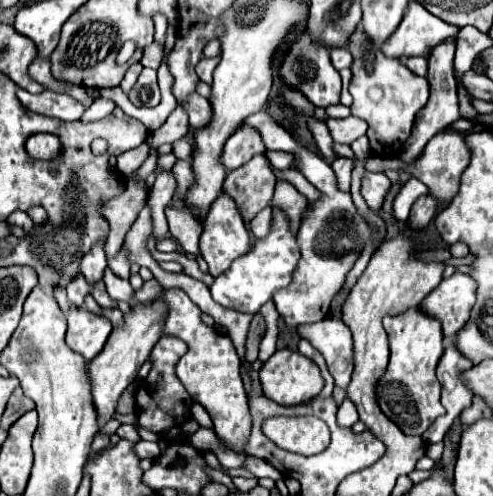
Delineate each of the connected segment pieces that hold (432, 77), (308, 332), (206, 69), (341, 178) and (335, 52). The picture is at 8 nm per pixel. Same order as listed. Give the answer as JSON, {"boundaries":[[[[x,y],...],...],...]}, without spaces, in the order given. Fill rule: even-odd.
{"boundaries":[[[[451,40],[441,42],[429,56],[429,86],[431,86],[431,96],[427,106],[419,112],[417,120],[415,120],[415,128],[409,136],[409,140],[403,144],[403,150],[399,154],[399,160],[409,166],[413,164],[421,154],[425,144],[431,140],[431,136],[435,136],[437,132],[445,130],[449,124],[457,122],[461,118],[461,110],[459,110],[459,100],[457,100],[457,82],[455,82],[455,68],[453,68],[453,54],[455,54],[455,44]]],[[[327,317],[321,322],[307,324],[297,330],[301,338],[307,338],[327,360],[327,368],[337,388],[347,388],[353,374],[353,338],[343,321]]],[[[215,56],[215,58],[201,58],[199,64],[197,64],[197,76],[199,76],[203,82],[211,84],[211,80],[213,80],[213,70],[217,68],[217,64],[219,64],[219,56]]],[[[337,158],[331,164],[335,176],[337,176],[337,186],[343,192],[349,192],[349,184],[351,184],[351,170],[353,170],[353,162],[349,158]]],[[[333,48],[331,50],[331,62],[337,70],[343,70],[343,68],[351,68],[353,64],[353,56],[347,48]]]]}

